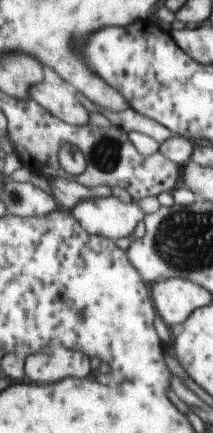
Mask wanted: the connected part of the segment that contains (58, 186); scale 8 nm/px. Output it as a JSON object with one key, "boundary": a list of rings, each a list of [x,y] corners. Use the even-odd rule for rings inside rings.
{"boundary":[[[53,178],[54,180],[49,182],[50,189],[54,192],[55,200],[59,201],[61,208],[68,212],[80,202],[95,199],[96,197],[108,197],[110,194],[114,194],[107,187],[87,188],[75,181]]]}

